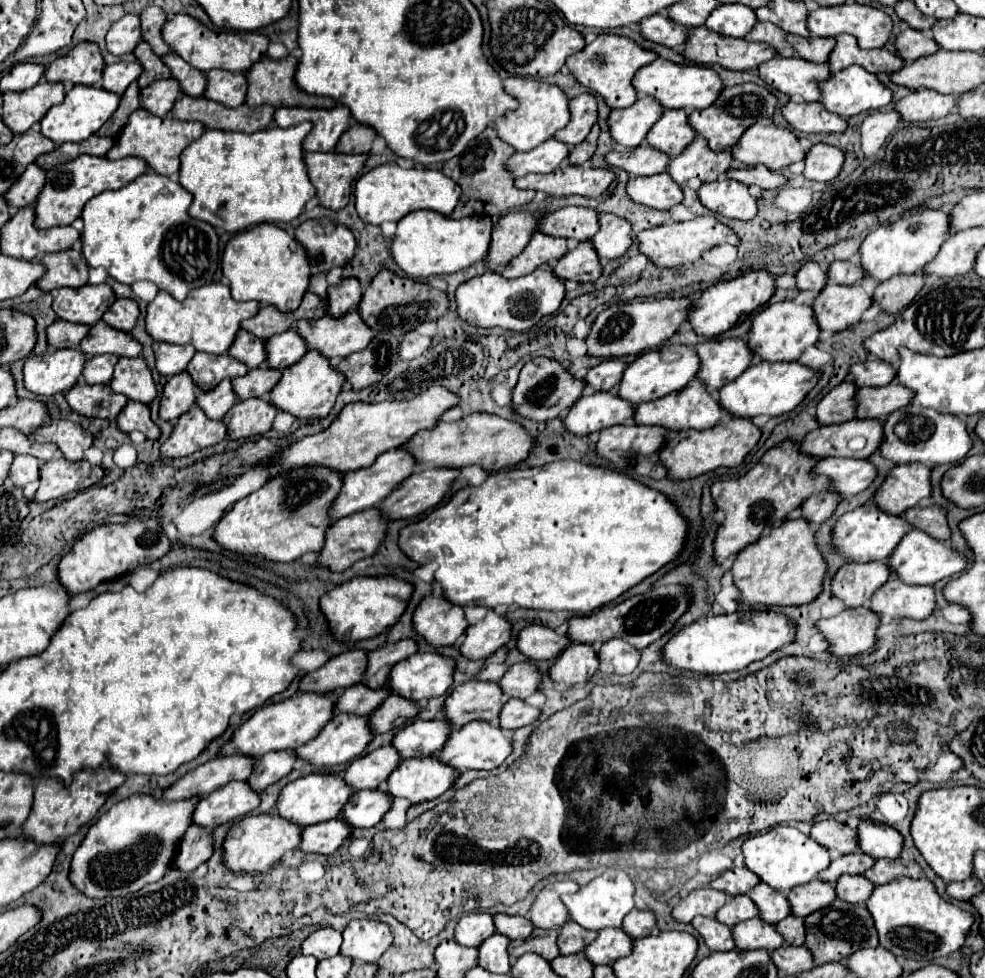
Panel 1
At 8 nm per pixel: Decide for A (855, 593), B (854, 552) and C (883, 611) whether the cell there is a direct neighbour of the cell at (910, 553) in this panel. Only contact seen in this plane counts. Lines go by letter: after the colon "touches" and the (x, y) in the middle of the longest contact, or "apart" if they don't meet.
A: touches (888, 568)
B: touches (897, 544)
C: touches (909, 584)

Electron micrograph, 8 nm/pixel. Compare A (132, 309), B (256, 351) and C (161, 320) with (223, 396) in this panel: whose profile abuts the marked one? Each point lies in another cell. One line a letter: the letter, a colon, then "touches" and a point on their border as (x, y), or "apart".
A: apart
B: apart
C: apart

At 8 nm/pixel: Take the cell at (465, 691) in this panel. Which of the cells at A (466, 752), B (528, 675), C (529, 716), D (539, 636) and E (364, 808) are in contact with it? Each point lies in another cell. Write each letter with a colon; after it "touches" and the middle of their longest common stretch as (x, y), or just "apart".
A: touches (475, 720)
B: touches (501, 691)
C: touches (500, 711)
D: apart
E: apart

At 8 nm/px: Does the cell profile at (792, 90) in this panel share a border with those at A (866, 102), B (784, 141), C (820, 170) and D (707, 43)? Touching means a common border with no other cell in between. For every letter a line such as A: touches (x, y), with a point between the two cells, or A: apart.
A: touches (820, 87)
B: apart
C: apart
D: touches (767, 60)

